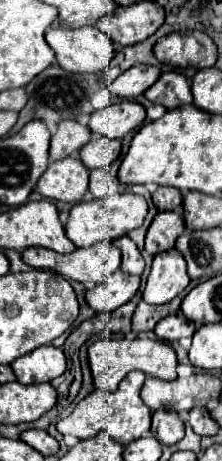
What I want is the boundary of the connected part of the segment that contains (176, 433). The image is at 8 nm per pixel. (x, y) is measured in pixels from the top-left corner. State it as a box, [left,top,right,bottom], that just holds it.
[152,410,184,444]

